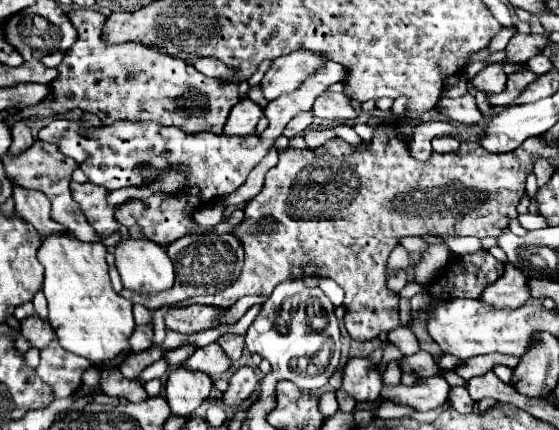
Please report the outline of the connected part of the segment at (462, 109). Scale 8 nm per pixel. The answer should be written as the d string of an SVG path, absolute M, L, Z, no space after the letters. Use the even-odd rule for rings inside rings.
M466 91L466 95L454 101L446 99L446 103L442 103L442 111L446 111L446 117L450 117L456 123L482 123L484 121L482 113L476 109L476 103L470 91Z

